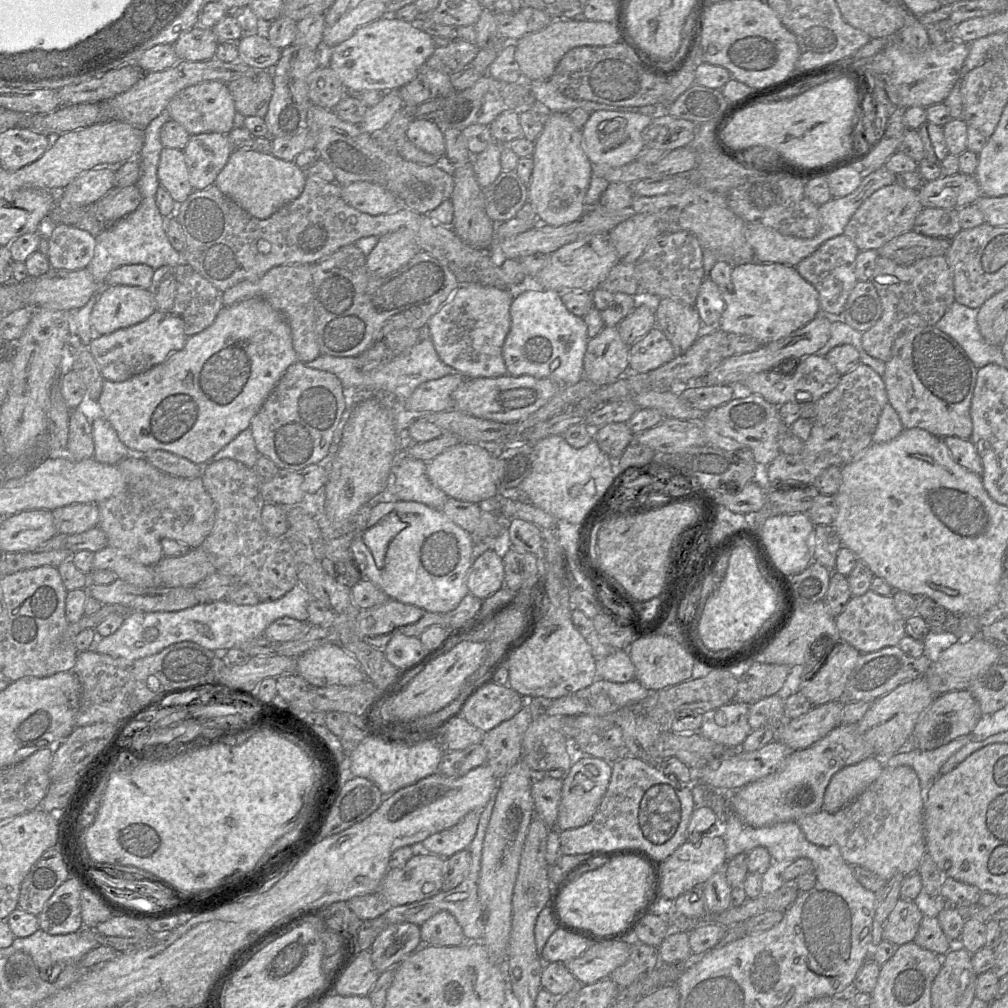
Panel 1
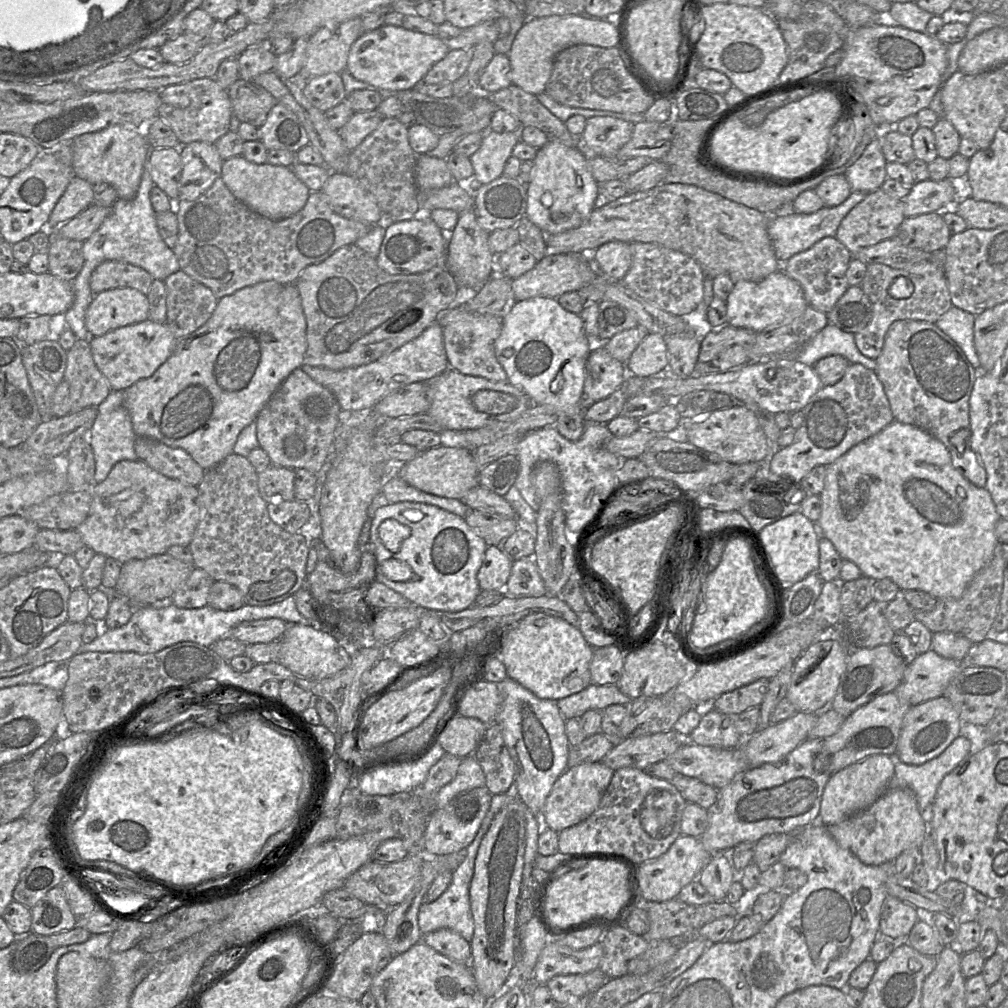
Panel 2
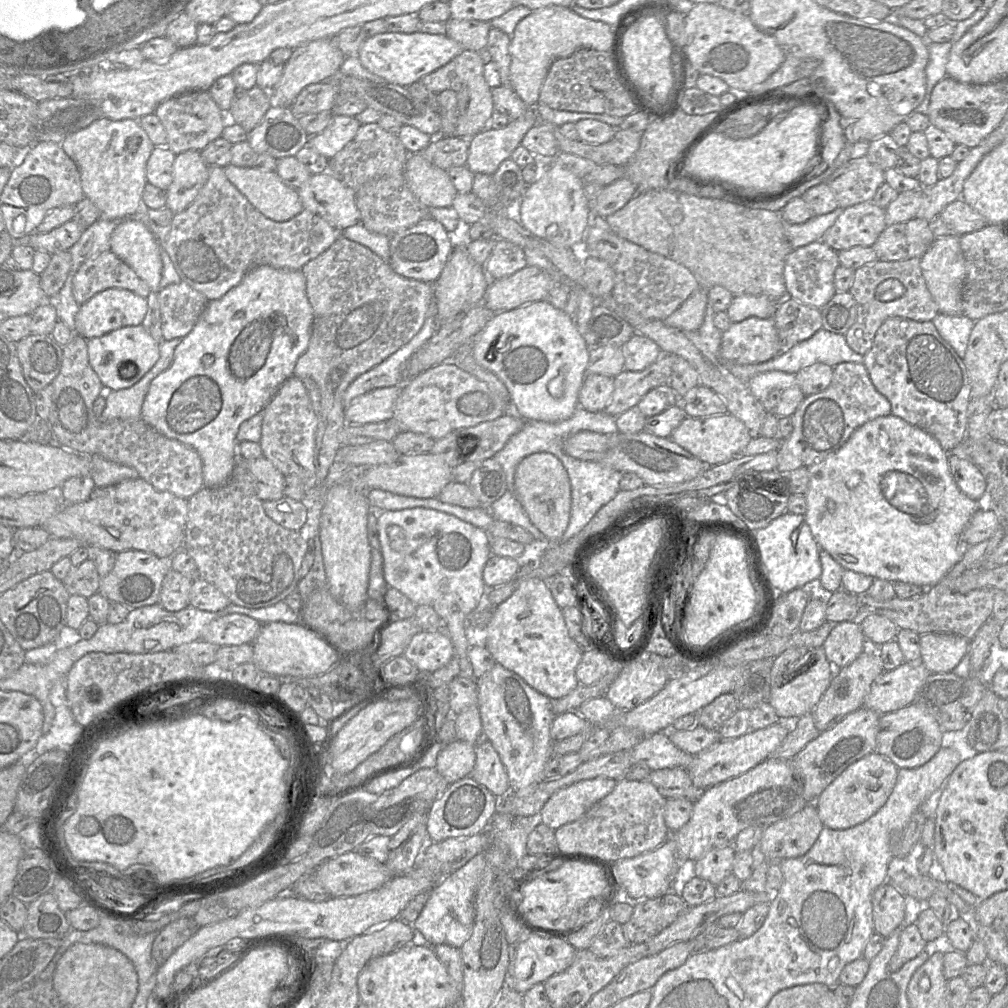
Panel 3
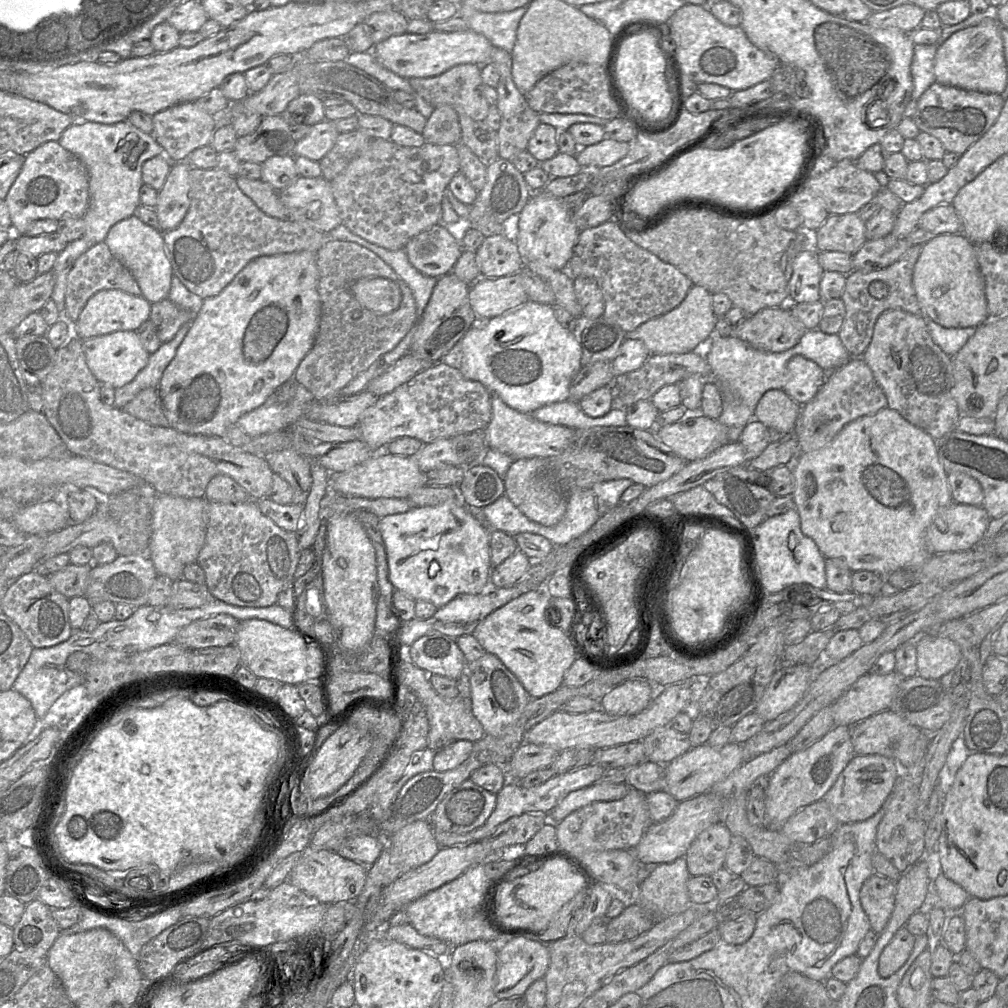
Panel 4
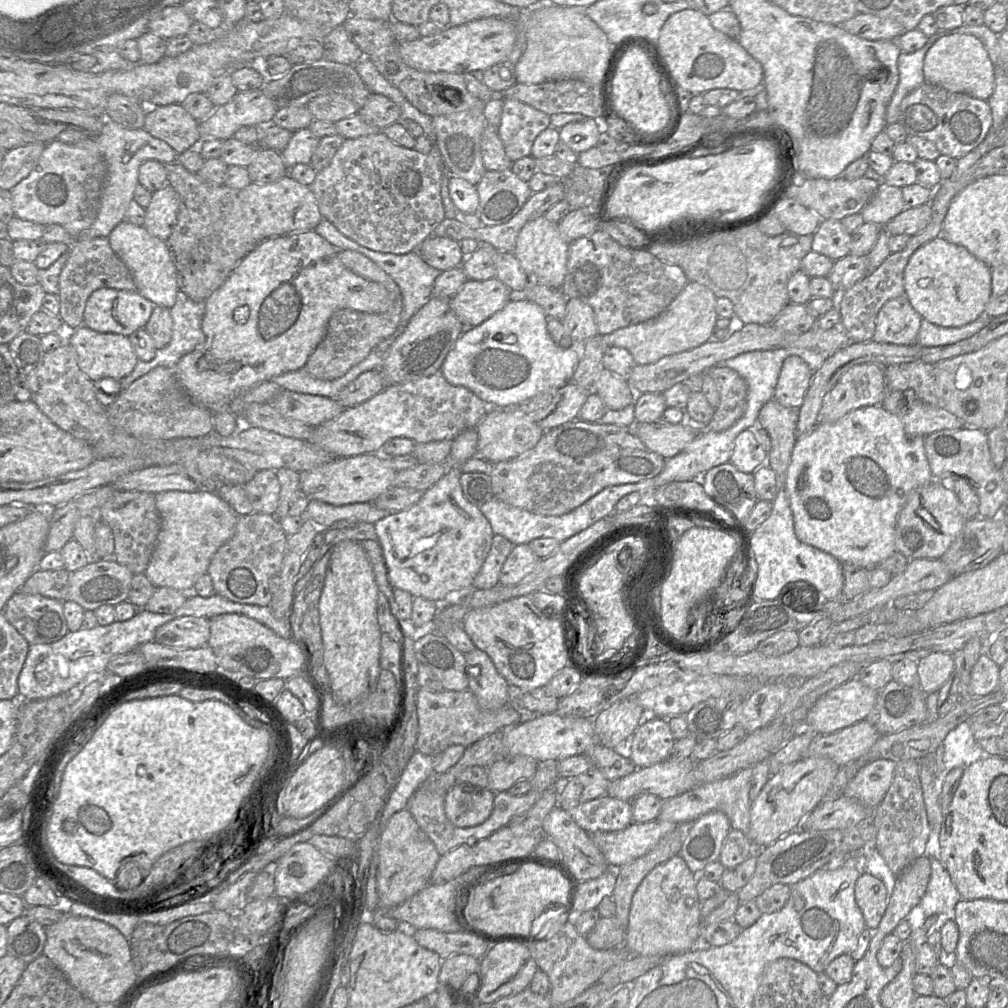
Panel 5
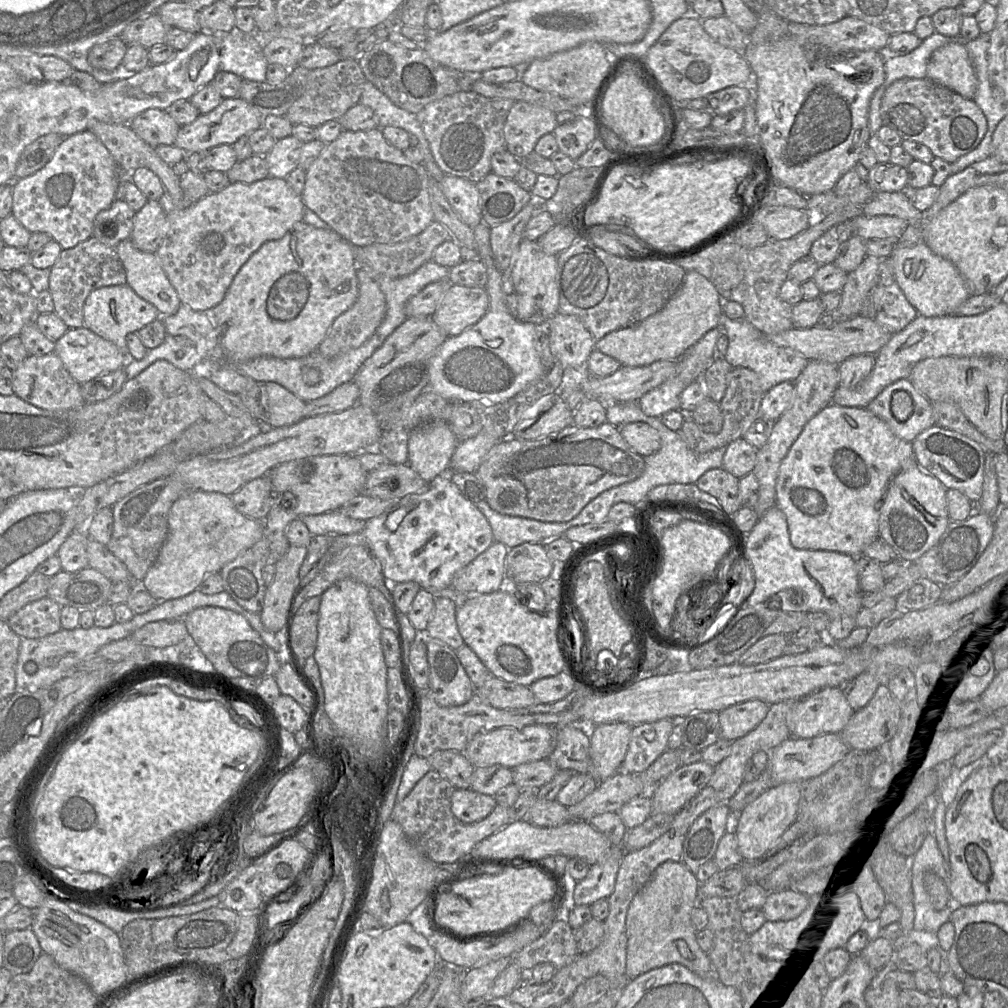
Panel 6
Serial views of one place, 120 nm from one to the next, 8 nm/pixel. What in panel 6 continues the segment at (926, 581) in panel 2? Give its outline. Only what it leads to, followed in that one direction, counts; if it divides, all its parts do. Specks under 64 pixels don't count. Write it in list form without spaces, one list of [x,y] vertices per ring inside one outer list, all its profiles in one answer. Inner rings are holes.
[[[830,403],[805,424],[779,467],[776,506],[787,518],[792,546],[861,556],[863,550],[879,538],[880,507],[891,479],[912,466],[919,466],[912,442],[896,437],[888,425],[867,408]]]

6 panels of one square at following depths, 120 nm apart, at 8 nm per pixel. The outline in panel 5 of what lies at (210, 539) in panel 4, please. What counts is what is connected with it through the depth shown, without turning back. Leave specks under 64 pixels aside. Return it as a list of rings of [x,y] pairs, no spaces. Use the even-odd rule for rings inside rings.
[[[238,515],[234,534],[216,551],[207,570],[215,594],[236,603],[269,606],[272,593],[268,582],[281,570],[288,537],[274,515]]]

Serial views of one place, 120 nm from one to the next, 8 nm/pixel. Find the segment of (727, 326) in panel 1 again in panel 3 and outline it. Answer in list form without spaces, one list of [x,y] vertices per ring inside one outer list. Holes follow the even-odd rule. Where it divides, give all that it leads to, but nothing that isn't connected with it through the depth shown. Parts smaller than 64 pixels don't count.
[[[742,295],[733,297],[726,312],[731,322],[738,323],[749,317],[773,318],[777,306],[765,295]]]

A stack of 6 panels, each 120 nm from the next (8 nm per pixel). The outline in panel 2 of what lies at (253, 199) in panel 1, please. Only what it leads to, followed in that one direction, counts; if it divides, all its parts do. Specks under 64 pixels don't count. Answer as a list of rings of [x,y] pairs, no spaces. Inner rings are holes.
[[[241,155],[223,161],[221,177],[236,199],[271,220],[294,215],[305,206],[310,195],[309,188],[297,178],[291,167],[256,164]]]

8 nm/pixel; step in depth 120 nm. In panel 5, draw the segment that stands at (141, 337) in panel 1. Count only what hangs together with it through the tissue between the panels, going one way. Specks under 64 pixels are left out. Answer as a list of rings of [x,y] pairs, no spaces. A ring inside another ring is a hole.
[[[84,325],[66,332],[66,343],[74,348],[79,368],[93,382],[107,377],[120,380],[131,373],[138,362],[127,336],[97,332]]]

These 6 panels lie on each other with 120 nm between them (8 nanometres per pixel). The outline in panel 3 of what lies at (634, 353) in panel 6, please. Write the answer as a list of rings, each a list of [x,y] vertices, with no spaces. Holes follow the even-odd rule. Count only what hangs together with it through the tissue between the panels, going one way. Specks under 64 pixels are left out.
[[[699,287],[663,322],[685,331],[698,331],[703,324],[708,303],[708,291]]]

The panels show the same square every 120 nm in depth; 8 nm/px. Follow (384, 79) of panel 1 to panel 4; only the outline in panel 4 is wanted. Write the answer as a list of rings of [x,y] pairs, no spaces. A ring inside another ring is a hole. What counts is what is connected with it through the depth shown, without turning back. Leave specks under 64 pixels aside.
[[[471,29],[458,32],[431,31],[426,34],[393,35],[374,45],[372,53],[388,70],[409,78],[437,76],[459,64],[483,65],[490,60],[493,45],[482,34]]]

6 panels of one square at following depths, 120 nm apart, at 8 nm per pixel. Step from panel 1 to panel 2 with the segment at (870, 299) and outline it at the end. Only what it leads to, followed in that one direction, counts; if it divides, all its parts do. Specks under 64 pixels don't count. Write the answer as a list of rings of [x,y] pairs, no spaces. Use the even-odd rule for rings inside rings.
[[[859,285],[850,286],[827,313],[829,324],[853,334],[864,329],[871,318],[871,301]]]

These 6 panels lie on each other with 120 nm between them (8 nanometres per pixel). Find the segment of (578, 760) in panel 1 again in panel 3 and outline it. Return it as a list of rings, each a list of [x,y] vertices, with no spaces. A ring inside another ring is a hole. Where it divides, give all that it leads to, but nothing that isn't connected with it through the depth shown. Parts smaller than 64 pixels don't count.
[[[606,777],[582,780],[556,791],[541,809],[543,824],[552,830],[574,822],[594,804],[609,795],[617,781]]]

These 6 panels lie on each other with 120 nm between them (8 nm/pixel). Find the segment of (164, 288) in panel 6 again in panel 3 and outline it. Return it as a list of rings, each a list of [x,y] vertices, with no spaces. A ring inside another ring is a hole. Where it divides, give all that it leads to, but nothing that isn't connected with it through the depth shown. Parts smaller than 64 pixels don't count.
[[[132,218],[121,220],[110,238],[110,251],[130,266],[149,286],[151,291],[160,290],[163,264],[160,255],[161,245],[148,226]]]

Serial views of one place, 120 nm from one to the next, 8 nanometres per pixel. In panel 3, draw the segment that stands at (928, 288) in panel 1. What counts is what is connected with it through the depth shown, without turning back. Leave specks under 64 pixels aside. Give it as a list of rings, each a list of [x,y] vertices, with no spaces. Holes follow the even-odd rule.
[[[920,259],[877,260],[855,270],[854,282],[849,292],[856,301],[857,317],[845,338],[856,353],[864,356],[871,349],[877,330],[890,317],[905,317],[924,322],[932,321],[939,314],[938,306],[923,277]]]

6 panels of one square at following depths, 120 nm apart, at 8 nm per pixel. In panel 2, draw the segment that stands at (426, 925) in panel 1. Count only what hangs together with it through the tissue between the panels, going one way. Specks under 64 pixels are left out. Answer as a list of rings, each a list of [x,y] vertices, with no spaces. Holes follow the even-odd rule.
[[[443,928],[423,934],[420,941],[456,962],[470,963],[470,942],[451,929]]]

